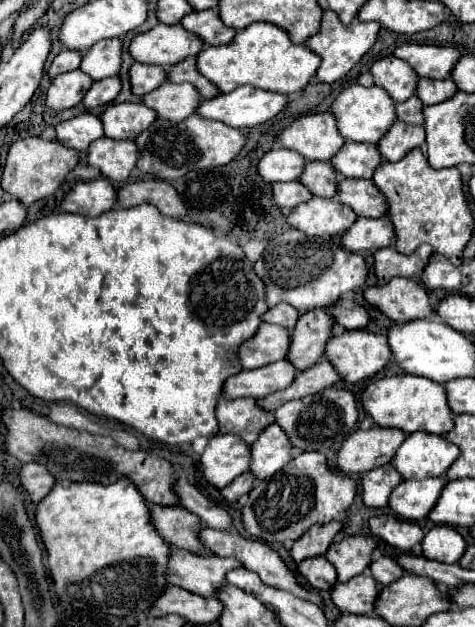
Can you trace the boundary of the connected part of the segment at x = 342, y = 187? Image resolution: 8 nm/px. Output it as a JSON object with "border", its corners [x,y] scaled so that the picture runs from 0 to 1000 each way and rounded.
{"border":[[[722,285],[714,292],[714,317],[735,327],[756,346],[811,346],[811,314],[785,295],[785,289],[768,285]]]}

